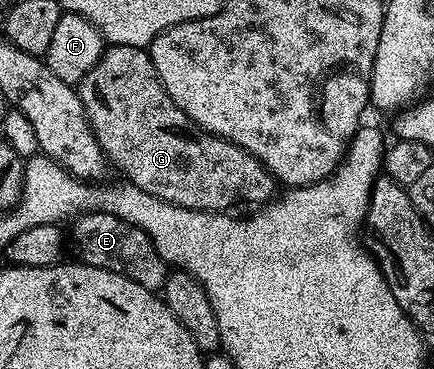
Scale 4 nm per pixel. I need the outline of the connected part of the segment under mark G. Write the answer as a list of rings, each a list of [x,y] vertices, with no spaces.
[[[128,45],[107,46],[100,61],[76,84],[84,113],[88,117],[94,136],[107,160],[119,171],[121,178],[133,187],[144,189],[157,199],[180,205],[189,211],[221,211],[234,209],[237,203],[265,205],[275,198],[276,180],[252,153],[240,149],[218,135],[207,135],[174,104],[164,89],[160,77],[150,60],[149,50]]]

